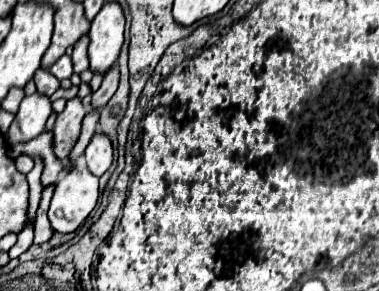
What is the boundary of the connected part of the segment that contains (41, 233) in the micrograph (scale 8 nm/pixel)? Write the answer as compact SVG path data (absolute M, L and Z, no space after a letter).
M52 185L44 187L44 191L42 191L42 199L40 199L40 205L38 205L38 211L36 211L36 221L34 221L34 243L36 245L40 245L40 243L44 243L52 237L52 227L50 227L50 221L48 221L48 215L46 215L52 193L54 193Z

